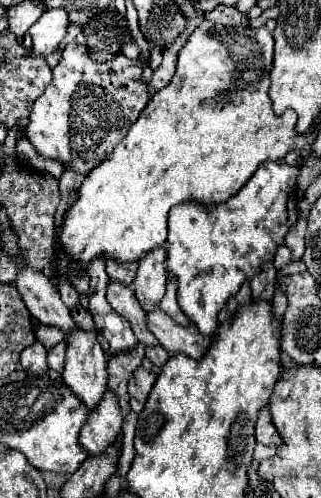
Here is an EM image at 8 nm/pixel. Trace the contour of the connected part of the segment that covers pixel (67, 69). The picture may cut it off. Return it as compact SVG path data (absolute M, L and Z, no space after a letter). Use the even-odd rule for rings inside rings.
M69 42L61 62L53 68L53 80L47 92L33 104L27 140L41 156L71 166L79 174L87 174L115 150L147 106L147 84L141 82L141 72L139 62L123 54L109 62L93 62L83 44Z

